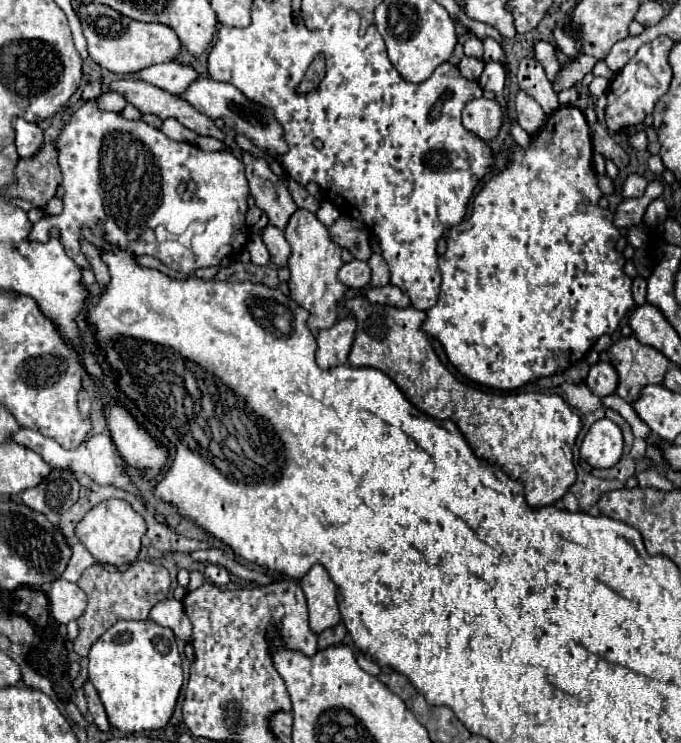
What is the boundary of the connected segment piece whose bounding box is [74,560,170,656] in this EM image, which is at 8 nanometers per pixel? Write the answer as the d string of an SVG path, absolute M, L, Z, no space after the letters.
M136 560L130 564L126 572L110 572L102 566L90 566L82 572L78 586L86 592L88 596L88 606L84 614L78 618L78 636L74 640L74 652L80 656L86 656L90 646L118 620L146 620L152 606L156 602L162 602L168 598L170 592L170 574L164 566L152 564L152 562L142 562Z

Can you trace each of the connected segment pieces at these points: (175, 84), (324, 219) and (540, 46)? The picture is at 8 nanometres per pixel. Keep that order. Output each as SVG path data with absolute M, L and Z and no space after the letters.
M172 60L172 62L148 66L148 68L140 70L136 76L166 92L182 94L198 78L198 72L192 66L184 66L184 64L178 64L176 60Z
M324 201L316 212L316 216L320 222L330 227L340 217L340 213L332 202Z
M536 42L534 44L534 54L536 54L536 60L544 66L546 74L548 74L548 80L552 82L560 70L560 62L556 58L556 46L552 46L550 42Z

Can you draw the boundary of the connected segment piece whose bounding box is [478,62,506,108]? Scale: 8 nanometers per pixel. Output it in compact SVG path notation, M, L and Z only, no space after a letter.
M486 62L486 64L484 64L484 72L482 72L480 80L478 80L478 84L480 84L484 90L496 92L496 100L502 104L502 108L506 108L506 100L504 100L504 96L502 96L504 78L506 78L506 72L504 72L502 64Z

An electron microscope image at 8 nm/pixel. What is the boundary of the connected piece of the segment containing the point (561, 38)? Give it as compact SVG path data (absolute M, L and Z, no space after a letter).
M556 28L554 30L554 36L556 36L556 46L564 52L564 56L568 56L568 58L576 58L578 56L576 42L562 28Z

